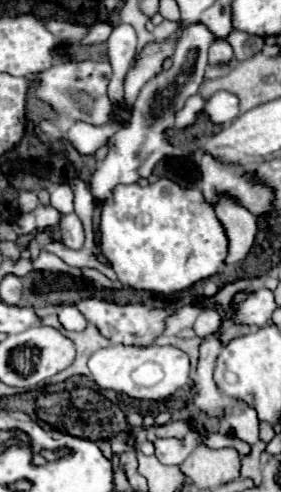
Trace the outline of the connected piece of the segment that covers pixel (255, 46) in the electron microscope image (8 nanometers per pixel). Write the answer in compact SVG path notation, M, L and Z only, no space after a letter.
M231 32L229 40L235 40L235 56L241 60L251 58L253 54L257 54L263 48L263 38L259 36L249 36L245 32Z

